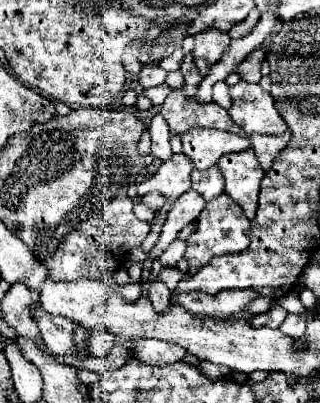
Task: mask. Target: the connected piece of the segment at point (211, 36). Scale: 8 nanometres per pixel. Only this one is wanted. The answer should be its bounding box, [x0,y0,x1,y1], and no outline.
[193,32,231,76]

